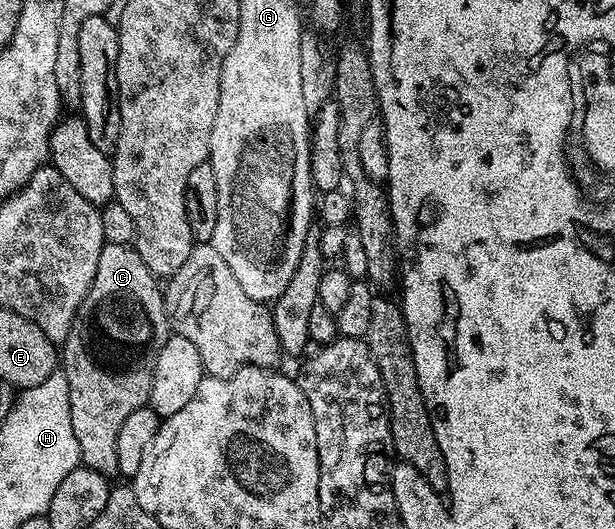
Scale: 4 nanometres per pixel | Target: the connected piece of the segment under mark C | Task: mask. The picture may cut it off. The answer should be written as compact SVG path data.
M105 243L102 254L98 254L94 282L62 345L62 371L66 382L70 382L70 426L74 426L74 438L78 438L81 465L109 478L118 473L118 430L122 430L127 416L148 404L158 350L166 346L170 335L164 294L161 285L156 284L159 284L157 277L132 244Z

